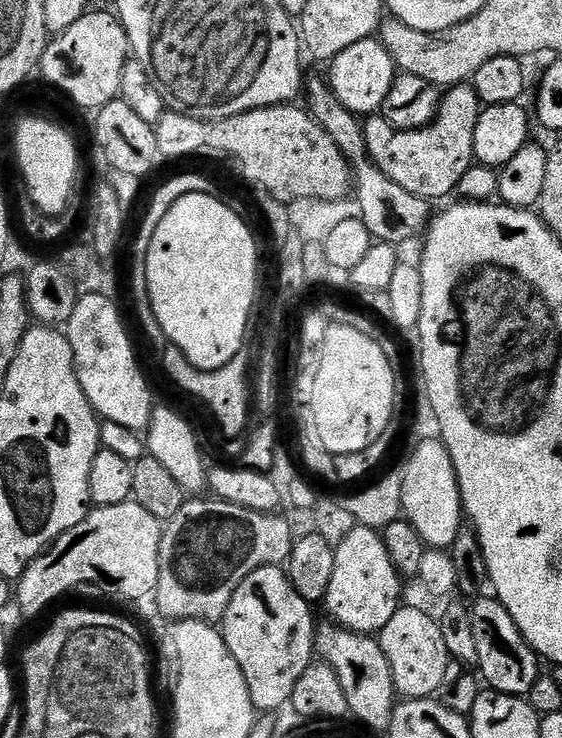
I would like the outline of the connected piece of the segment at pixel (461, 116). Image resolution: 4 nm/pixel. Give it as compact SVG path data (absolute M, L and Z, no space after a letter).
M465 82L443 93L440 112L424 128L402 130L383 118L365 119L368 154L382 174L398 182L402 190L410 190L410 194L418 194L418 198L435 202L455 193L466 170L474 167L474 130L478 130L481 111L475 88Z

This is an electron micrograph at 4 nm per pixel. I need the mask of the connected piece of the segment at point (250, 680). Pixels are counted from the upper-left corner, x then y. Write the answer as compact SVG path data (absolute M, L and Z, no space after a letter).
M283 567L259 568L254 574L247 576L234 590L234 598L230 598L230 606L222 621L222 635L230 654L234 654L234 662L242 670L246 678L246 686L250 690L250 702L260 714L276 714L280 707L287 705L294 694L294 686L298 686L298 678L306 674L306 670L314 662L316 652L317 621L312 621L313 605L308 604L298 590L288 580L287 571Z

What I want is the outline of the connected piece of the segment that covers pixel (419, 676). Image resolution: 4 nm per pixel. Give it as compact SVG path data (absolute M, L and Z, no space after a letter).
M402 606L378 633L378 643L386 654L386 662L390 662L390 674L394 678L397 697L427 700L443 689L444 680L448 677L450 657L446 642L442 639L440 621L435 615L431 616L420 608Z

